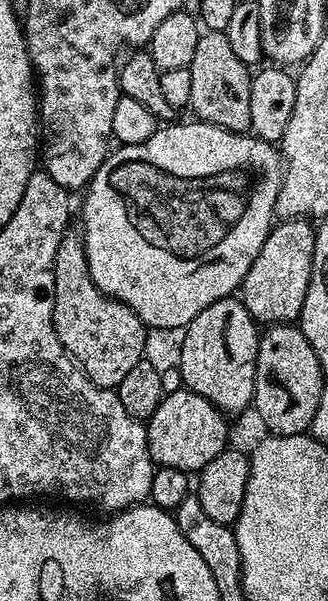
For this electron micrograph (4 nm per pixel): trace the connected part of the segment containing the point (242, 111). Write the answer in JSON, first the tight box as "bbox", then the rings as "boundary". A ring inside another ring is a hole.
{"bbox":[189,30,252,134],"boundary":[[[206,30],[199,33],[196,52],[192,56],[189,72],[192,76],[192,96],[189,109],[194,110],[193,117],[237,134],[247,133],[252,120],[248,109],[248,99],[252,97],[252,88],[250,87],[252,70],[247,63],[240,60],[240,56],[236,56],[236,52],[232,52],[232,44],[225,32]]]}

